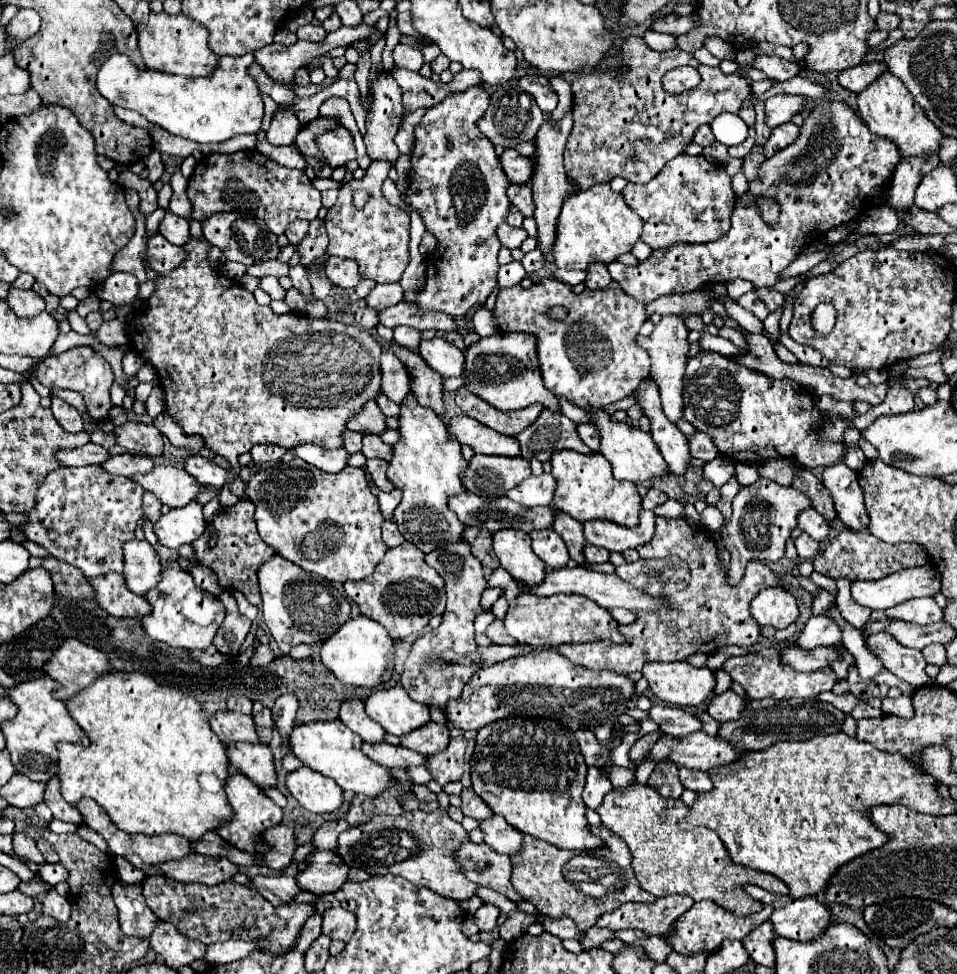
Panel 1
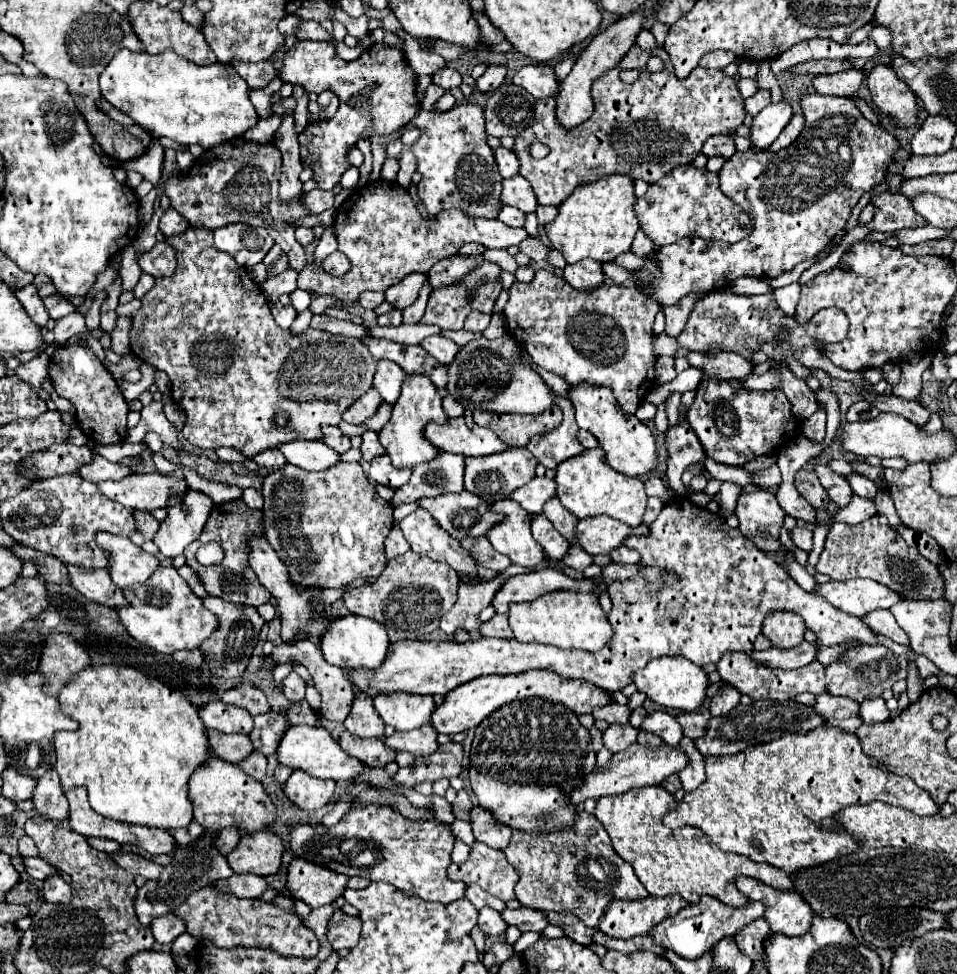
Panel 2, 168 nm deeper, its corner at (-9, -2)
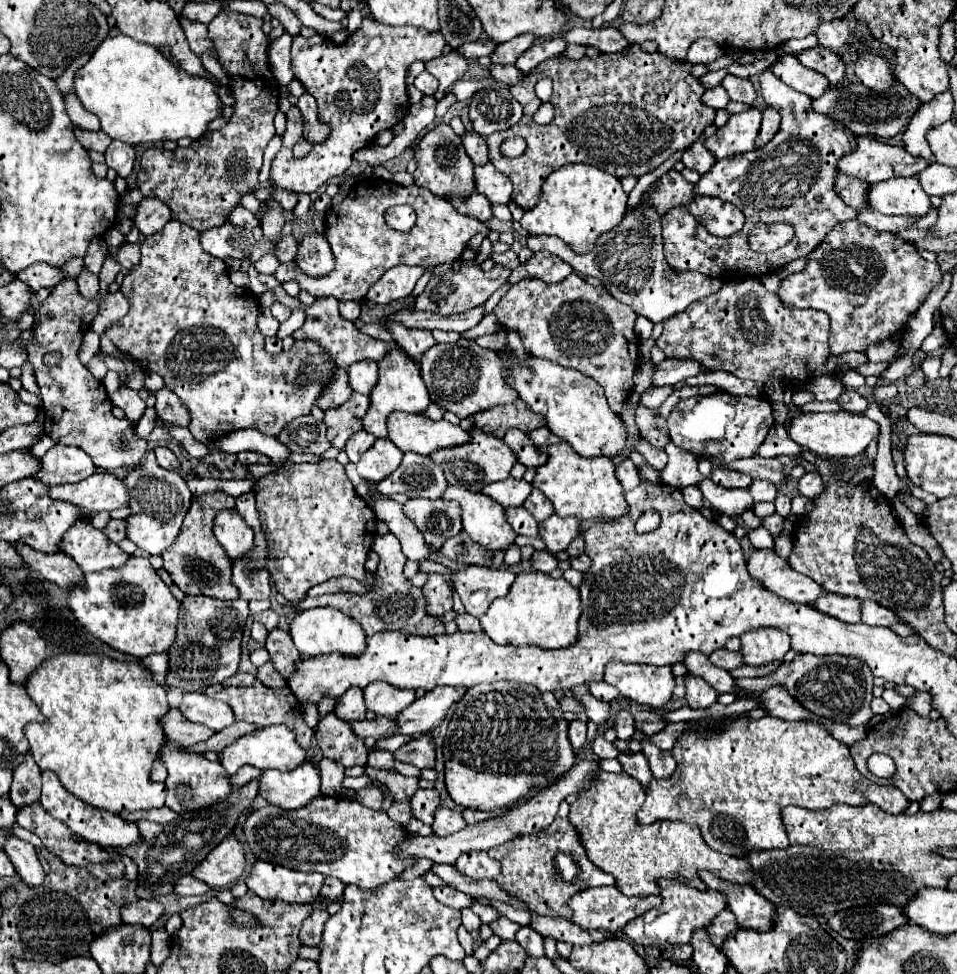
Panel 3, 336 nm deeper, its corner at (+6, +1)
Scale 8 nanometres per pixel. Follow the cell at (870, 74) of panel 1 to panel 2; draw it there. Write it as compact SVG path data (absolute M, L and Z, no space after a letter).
M850 69L836 75L818 75L812 79L816 93L820 95L838 95L838 97L852 97L864 81L864 73L858 69Z

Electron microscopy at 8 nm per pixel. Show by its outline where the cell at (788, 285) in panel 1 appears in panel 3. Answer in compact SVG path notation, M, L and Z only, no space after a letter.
M932 208L927 216L917 219L917 221L913 223L912 227L916 229L929 229L933 224L935 224L937 218L938 210L936 208Z

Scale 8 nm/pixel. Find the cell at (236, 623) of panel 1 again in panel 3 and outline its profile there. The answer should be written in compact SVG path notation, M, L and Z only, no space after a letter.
M185 596L181 602L177 642L169 648L167 684L185 692L203 692L207 686L233 676L239 666L241 636L249 616L249 606L243 598L233 602L207 596Z

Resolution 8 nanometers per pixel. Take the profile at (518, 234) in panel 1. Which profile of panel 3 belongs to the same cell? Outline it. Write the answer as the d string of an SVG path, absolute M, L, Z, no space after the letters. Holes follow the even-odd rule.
M367 180L357 184L357 188L337 206L331 206L327 210L325 220L329 242L345 242L345 250L337 248L335 254L335 268L327 276L311 278L301 272L301 268L295 266L295 262L281 264L277 268L275 278L279 282L295 280L303 290L317 298L333 296L337 300L363 300L367 296L367 290L393 266L397 264L409 264L409 266L421 266L431 268L449 260L455 260L461 256L461 252L467 248L467 242L475 234L489 234L491 228L487 228L485 222L459 214L449 202L443 198L437 198L425 188L417 186L399 186L395 182L385 180ZM397 204L409 204L417 212L417 222L411 230L401 232L385 222L385 210L387 206Z

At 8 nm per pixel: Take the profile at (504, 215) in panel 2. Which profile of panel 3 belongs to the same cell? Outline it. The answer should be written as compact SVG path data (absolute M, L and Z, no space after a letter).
M473 194L473 198L467 198L465 202L457 202L457 198L449 198L449 202L467 216L475 216L479 220L491 220L493 218L493 210L491 210L491 202L481 196L481 194Z

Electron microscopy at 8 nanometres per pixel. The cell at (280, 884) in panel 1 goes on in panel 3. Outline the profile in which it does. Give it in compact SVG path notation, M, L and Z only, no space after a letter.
M185 876L185 878L179 878L177 882L177 894L179 896L195 896L195 894L207 894L211 892L213 888L205 882L199 882L197 878L193 876Z

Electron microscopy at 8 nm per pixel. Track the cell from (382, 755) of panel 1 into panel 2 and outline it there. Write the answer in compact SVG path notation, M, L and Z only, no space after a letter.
M346 729L340 733L340 747L358 761L364 761L368 767L384 767L386 763L394 761L396 751L388 749L380 739L362 739Z

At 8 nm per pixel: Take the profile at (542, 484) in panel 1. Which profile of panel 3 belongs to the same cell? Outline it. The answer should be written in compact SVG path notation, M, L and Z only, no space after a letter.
M505 478L501 482L493 482L493 484L485 486L483 494L491 496L499 504L503 504L505 508L511 508L511 506L523 506L523 502L531 494L531 490L533 490L533 486L529 482L525 482L523 478L521 480Z

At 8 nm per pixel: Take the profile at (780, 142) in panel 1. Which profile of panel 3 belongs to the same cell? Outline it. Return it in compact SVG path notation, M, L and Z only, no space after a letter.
M767 106L763 110L763 122L761 122L761 130L759 130L759 136L755 140L755 146L757 148L765 146L779 132L779 126L781 126L781 114Z

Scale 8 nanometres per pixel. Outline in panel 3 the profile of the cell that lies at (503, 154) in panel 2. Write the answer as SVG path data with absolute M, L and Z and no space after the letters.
M465 134L465 136L463 136L463 146L465 146L465 152L469 154L469 158L471 158L477 166L483 166L485 162L489 162L487 142L485 142L483 136L479 136L479 134Z

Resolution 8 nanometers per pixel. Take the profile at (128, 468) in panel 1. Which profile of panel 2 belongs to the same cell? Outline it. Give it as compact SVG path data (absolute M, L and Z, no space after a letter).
M90 447L90 449L92 449L92 461L90 461L90 465L82 465L82 467L78 469L78 475L80 475L82 479L100 483L100 481L106 481L106 479L120 481L122 477L132 475L130 467L120 465L120 463L110 463L108 459L104 459L102 455L98 455L96 447Z

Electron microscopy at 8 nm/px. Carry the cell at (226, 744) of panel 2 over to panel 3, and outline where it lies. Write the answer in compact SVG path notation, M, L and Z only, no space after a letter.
M171 708L167 714L165 714L165 720L161 720L163 724L163 730L165 730L165 736L169 742L177 744L177 746L193 746L197 742L205 742L209 740L215 732L209 730L207 726L201 726L201 724L195 724L195 722L189 722L181 712L179 708Z

